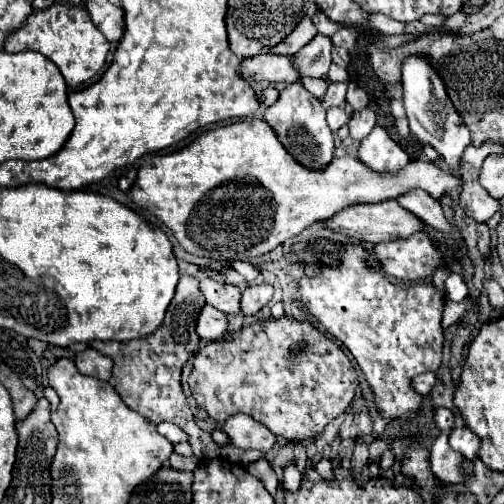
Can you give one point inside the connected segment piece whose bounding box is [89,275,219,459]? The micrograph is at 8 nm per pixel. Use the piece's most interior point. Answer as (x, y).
(148, 377)

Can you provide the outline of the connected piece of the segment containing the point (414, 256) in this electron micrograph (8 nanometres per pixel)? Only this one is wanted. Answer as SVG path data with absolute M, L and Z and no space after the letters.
M415 233L401 241L377 243L375 255L383 263L385 273L401 281L429 279L443 259L443 253L433 247L425 233Z

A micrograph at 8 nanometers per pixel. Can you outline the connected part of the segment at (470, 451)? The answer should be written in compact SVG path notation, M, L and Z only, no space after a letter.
M455 427L451 437L449 437L449 445L453 447L453 451L461 453L465 459L475 461L477 453L481 449L481 439L467 427L461 427L461 429Z

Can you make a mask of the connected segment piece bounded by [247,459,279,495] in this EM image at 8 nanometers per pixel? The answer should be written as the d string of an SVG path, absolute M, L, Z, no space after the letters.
M259 459L259 461L255 461L253 465L249 465L249 467L247 467L247 471L249 471L251 475L255 475L257 479L261 479L261 481L263 481L263 485L265 485L265 489L267 489L271 495L275 495L275 493L277 493L277 487L279 487L277 475L275 475L273 467L271 467L265 459Z

